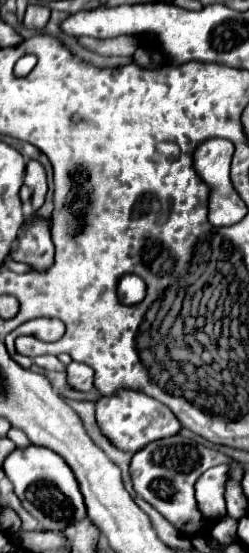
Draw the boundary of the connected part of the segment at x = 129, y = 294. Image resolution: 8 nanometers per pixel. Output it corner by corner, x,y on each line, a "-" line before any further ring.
125,274
119,280
117,294
123,304
137,304
145,296
145,282
135,274

